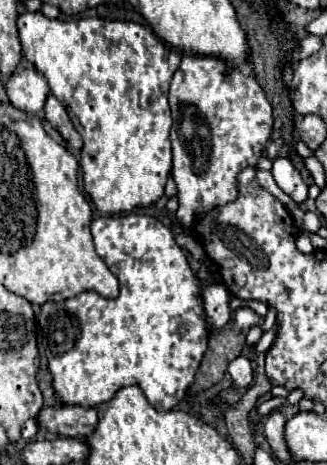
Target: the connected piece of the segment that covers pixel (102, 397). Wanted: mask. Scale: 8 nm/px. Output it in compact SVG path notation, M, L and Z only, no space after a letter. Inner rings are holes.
M138 213L102 215L92 221L92 235L96 253L118 277L120 295L116 299L104 299L94 291L86 291L74 299L42 305L38 325L48 341L46 359L52 375L54 397L64 405L80 405L88 409L110 401L122 387L138 385L154 409L170 411L186 395L202 355L208 349L206 319L200 299L196 297L196 275L190 269L186 255L176 243L172 231L154 217ZM90 309L98 309L100 319L88 319Z

